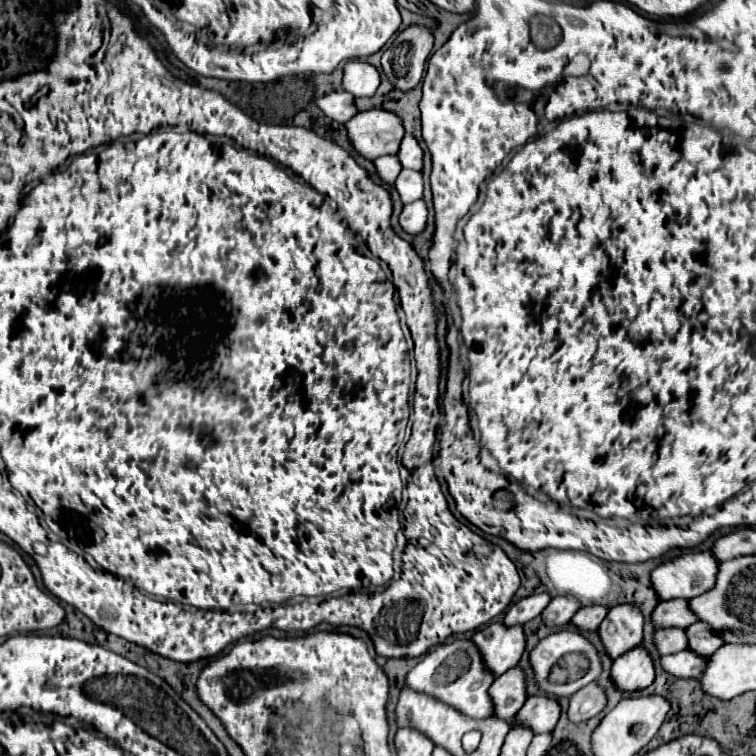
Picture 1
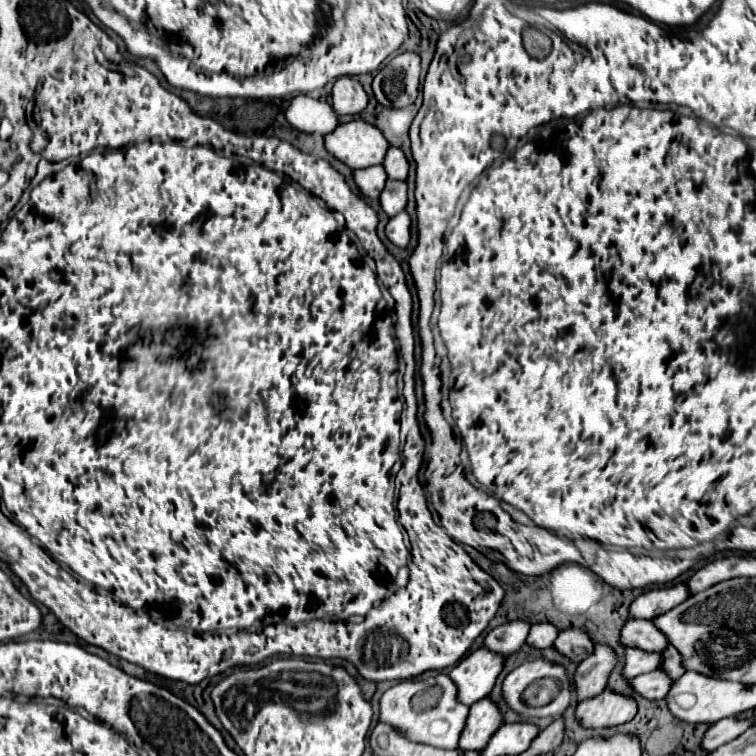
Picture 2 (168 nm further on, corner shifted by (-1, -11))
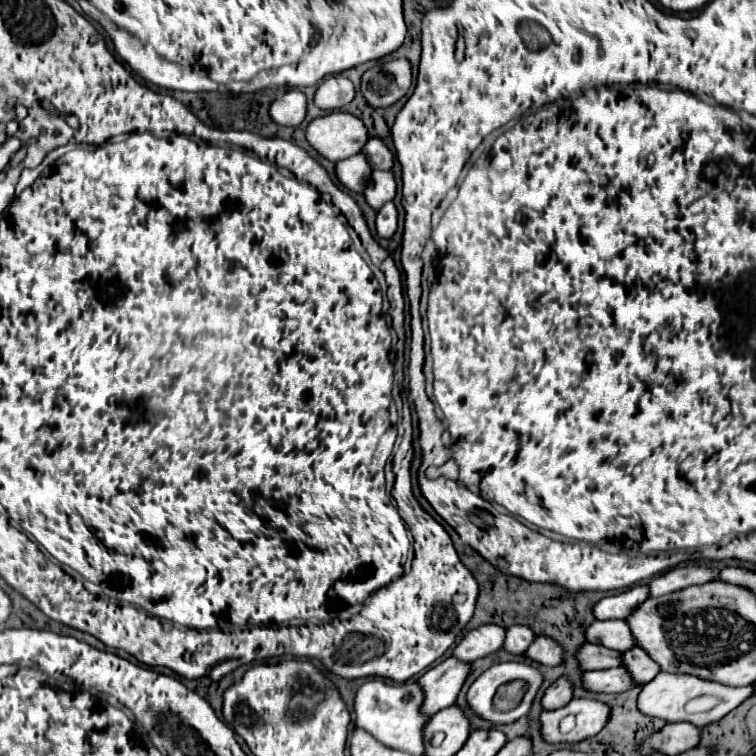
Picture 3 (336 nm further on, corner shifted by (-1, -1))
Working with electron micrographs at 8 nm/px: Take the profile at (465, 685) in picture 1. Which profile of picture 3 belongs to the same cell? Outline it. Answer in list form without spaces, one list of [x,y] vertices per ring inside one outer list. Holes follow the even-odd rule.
[[[385,679],[367,681],[357,689],[355,699],[353,699],[353,713],[355,713],[353,725],[357,729],[371,733],[381,745],[387,745],[389,749],[399,749],[411,755],[421,755],[425,751],[421,727],[429,719],[419,713],[421,701],[423,701],[423,693],[419,685],[415,685],[413,679],[405,683],[391,683]]]

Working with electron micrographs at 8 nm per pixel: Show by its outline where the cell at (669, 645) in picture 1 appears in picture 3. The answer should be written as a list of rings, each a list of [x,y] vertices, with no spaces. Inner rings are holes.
[[[585,643],[579,647],[575,655],[581,671],[593,671],[593,669],[611,669],[621,665],[621,653],[605,649],[601,645]]]

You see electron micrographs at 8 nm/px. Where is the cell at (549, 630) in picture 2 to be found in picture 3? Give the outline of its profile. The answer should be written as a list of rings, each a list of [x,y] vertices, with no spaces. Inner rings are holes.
[[[511,625],[507,627],[507,637],[503,641],[503,651],[511,653],[511,655],[521,655],[531,641],[535,639],[535,633],[525,627],[525,625]]]

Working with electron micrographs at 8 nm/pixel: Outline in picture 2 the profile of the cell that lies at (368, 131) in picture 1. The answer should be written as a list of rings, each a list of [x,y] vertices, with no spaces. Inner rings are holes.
[[[355,119],[327,133],[325,147],[351,169],[365,169],[383,163],[389,143],[375,125]]]

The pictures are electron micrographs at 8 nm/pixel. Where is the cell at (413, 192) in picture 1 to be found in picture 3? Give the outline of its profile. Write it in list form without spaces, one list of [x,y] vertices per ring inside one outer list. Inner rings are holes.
[[[373,171],[369,185],[363,191],[363,197],[375,211],[379,211],[387,201],[395,197],[395,191],[397,185],[391,171]]]

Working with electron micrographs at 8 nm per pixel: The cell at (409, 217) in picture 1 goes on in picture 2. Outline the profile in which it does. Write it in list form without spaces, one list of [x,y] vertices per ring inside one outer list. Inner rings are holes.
[[[401,211],[399,215],[391,217],[385,233],[397,247],[407,247],[411,239],[411,215],[407,211]]]

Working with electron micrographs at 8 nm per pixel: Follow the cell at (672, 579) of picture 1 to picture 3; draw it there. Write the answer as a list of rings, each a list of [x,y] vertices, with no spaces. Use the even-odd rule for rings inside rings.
[[[635,585],[619,595],[609,595],[603,597],[599,603],[593,607],[593,615],[599,621],[607,619],[625,619],[635,611],[635,605],[643,603],[647,599],[647,587],[645,585]]]

